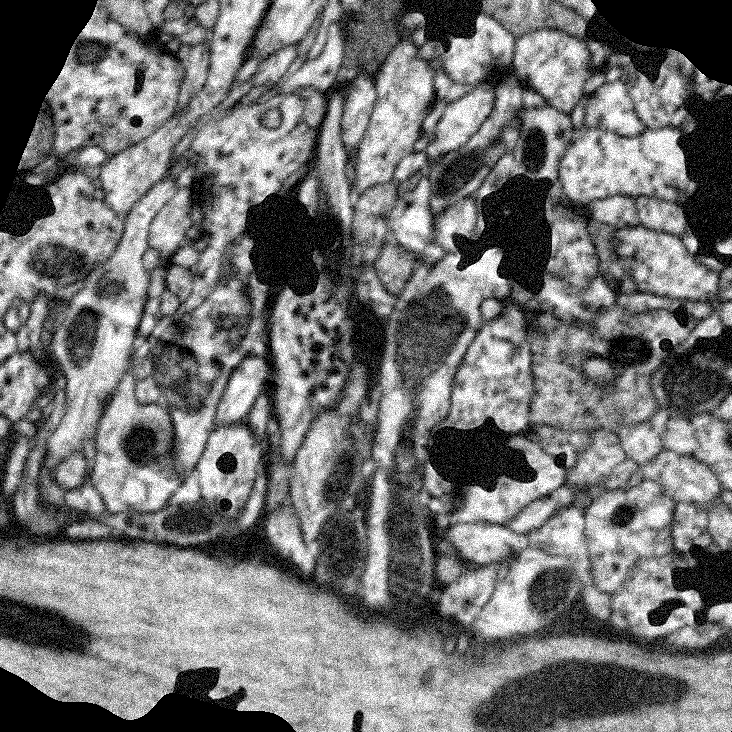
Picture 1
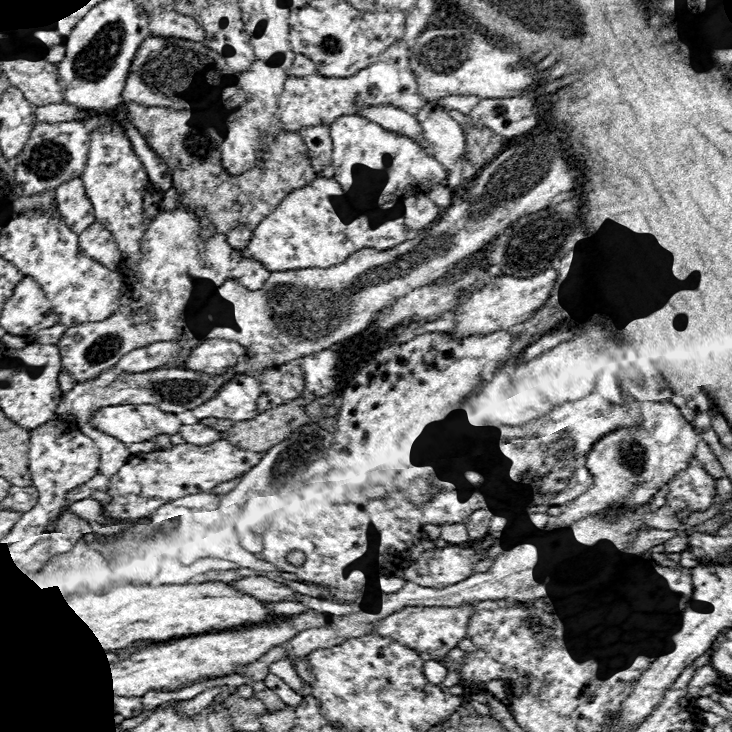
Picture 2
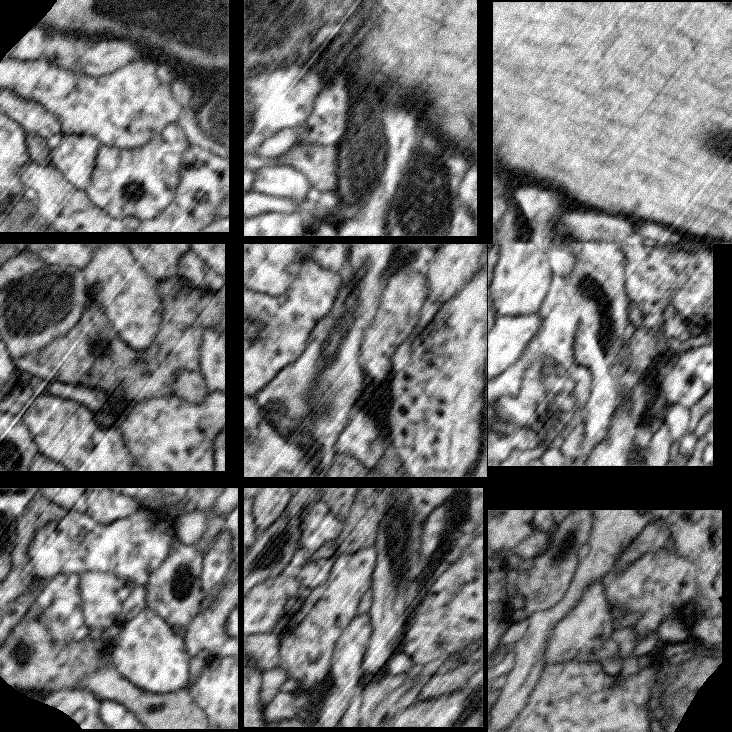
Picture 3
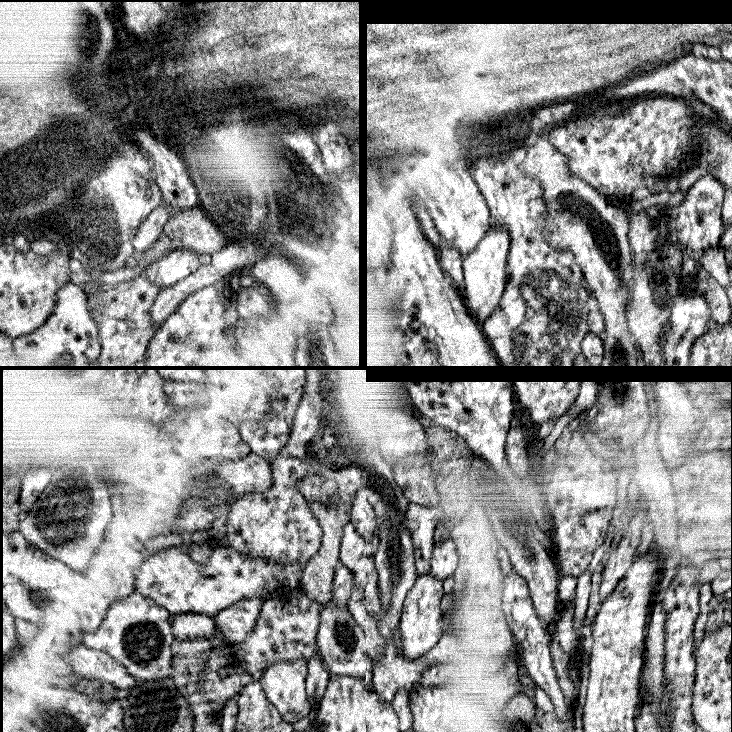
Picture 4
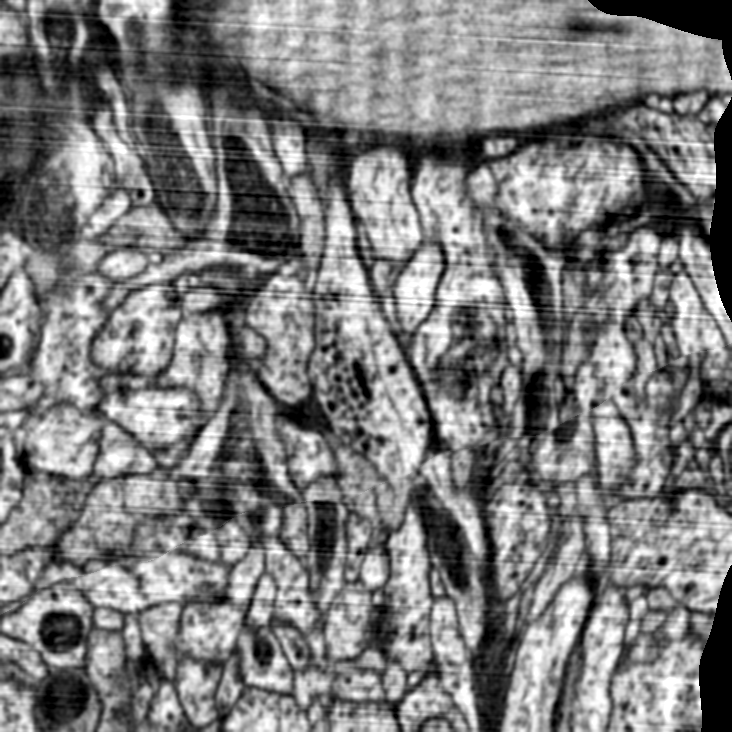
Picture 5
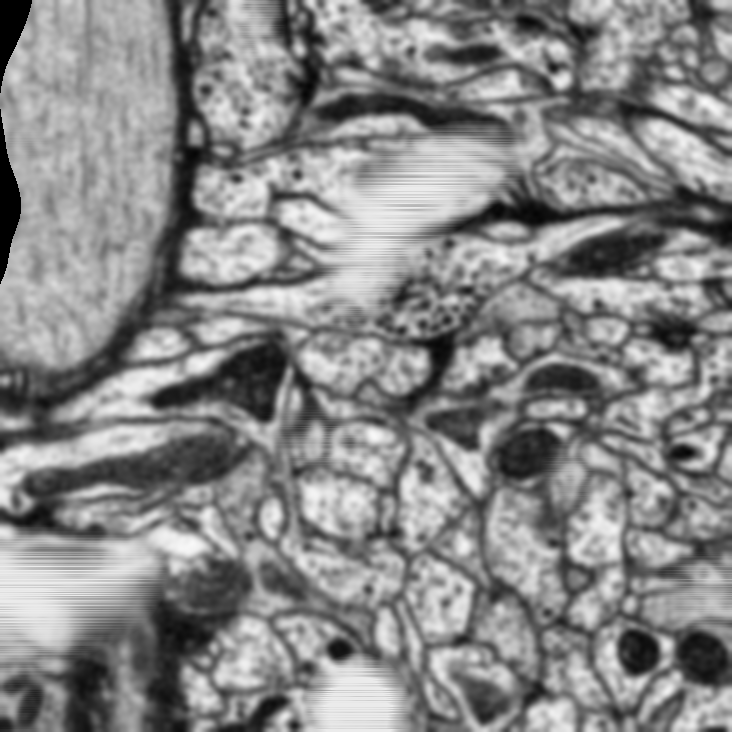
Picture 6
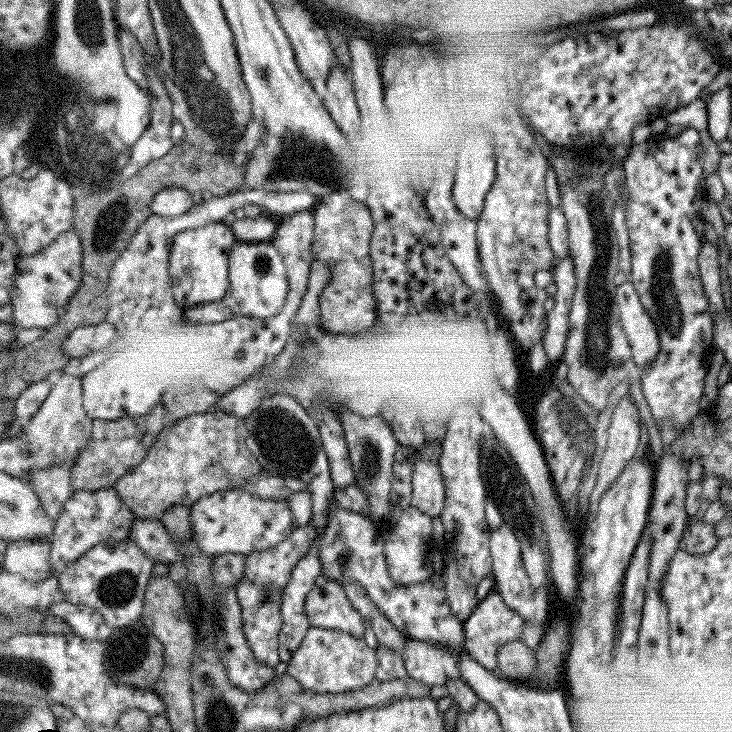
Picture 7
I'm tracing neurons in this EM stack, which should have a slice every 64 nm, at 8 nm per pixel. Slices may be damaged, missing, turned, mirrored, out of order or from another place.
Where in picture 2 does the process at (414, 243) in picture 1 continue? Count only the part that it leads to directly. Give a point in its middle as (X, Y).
(236, 400)

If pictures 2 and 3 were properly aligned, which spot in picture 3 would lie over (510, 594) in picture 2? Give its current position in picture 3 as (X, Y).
(612, 552)

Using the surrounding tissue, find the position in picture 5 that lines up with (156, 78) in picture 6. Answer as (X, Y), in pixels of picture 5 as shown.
(552, 101)

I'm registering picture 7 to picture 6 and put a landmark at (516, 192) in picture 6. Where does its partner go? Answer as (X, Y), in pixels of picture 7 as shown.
(536, 375)

